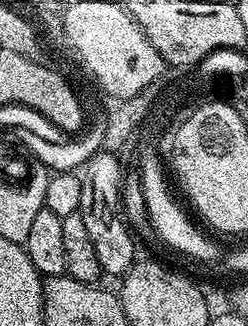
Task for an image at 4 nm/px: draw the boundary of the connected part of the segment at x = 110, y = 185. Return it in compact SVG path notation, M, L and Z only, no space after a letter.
M106 149L100 150L85 164L85 178L80 189L80 205L77 214L85 221L89 239L97 252L97 261L101 261L103 275L123 277L137 262L135 255L136 236L127 226L127 217L123 213L123 180L125 170L119 164L120 156Z

